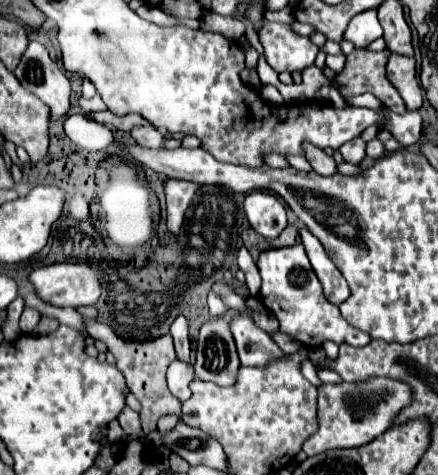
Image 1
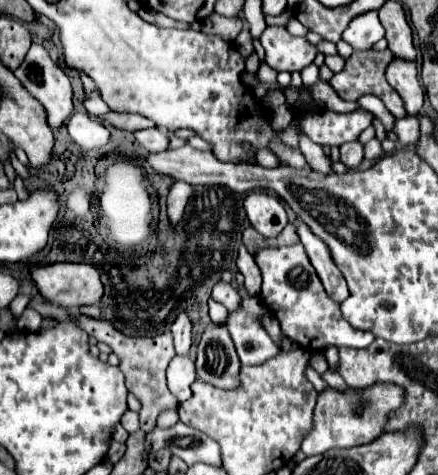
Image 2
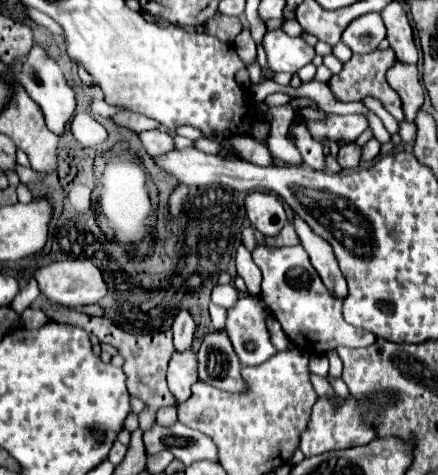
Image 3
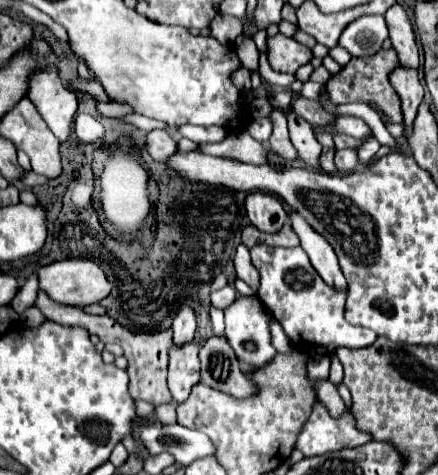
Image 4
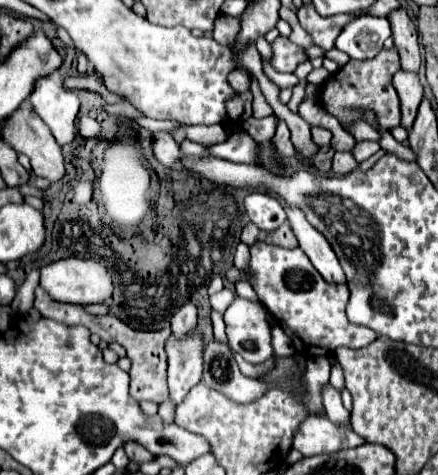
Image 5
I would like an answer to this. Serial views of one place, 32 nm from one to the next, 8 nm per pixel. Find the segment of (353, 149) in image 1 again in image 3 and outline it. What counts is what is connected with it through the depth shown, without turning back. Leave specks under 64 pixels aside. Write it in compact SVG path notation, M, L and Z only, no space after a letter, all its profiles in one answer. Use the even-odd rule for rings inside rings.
M350 142L350 144L344 144L338 152L338 164L346 170L352 170L352 168L358 168L360 164L360 152L362 152L362 146L358 146L356 142Z

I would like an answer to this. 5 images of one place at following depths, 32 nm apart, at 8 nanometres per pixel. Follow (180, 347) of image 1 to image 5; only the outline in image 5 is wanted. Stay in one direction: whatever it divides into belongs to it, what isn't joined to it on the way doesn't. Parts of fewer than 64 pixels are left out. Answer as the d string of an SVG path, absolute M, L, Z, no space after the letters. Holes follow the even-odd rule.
M184 304L174 316L172 316L172 332L176 338L192 332L196 326L196 306L194 304Z

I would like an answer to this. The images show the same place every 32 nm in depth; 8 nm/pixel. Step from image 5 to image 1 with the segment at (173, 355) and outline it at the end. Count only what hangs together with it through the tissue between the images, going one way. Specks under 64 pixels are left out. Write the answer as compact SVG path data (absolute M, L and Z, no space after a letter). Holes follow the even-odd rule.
M174 360L172 366L168 368L168 388L170 388L170 392L172 392L178 400L186 402L186 400L190 398L190 388L188 388L188 384L192 382L192 378L194 378L192 366L186 364L186 362Z

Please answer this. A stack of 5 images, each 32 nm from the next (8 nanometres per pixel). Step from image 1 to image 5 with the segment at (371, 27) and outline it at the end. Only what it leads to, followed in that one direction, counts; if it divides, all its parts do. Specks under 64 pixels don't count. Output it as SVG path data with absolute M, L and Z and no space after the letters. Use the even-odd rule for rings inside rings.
M358 16L344 26L336 40L336 48L354 60L372 58L382 50L384 40L390 36L390 24L378 16Z

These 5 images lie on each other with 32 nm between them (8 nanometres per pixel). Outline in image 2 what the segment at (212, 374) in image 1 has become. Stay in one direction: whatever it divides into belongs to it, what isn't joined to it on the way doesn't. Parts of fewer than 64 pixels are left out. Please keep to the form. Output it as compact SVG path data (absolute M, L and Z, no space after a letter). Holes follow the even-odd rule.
M210 322L196 348L196 374L200 380L218 388L236 388L240 360L226 322Z

